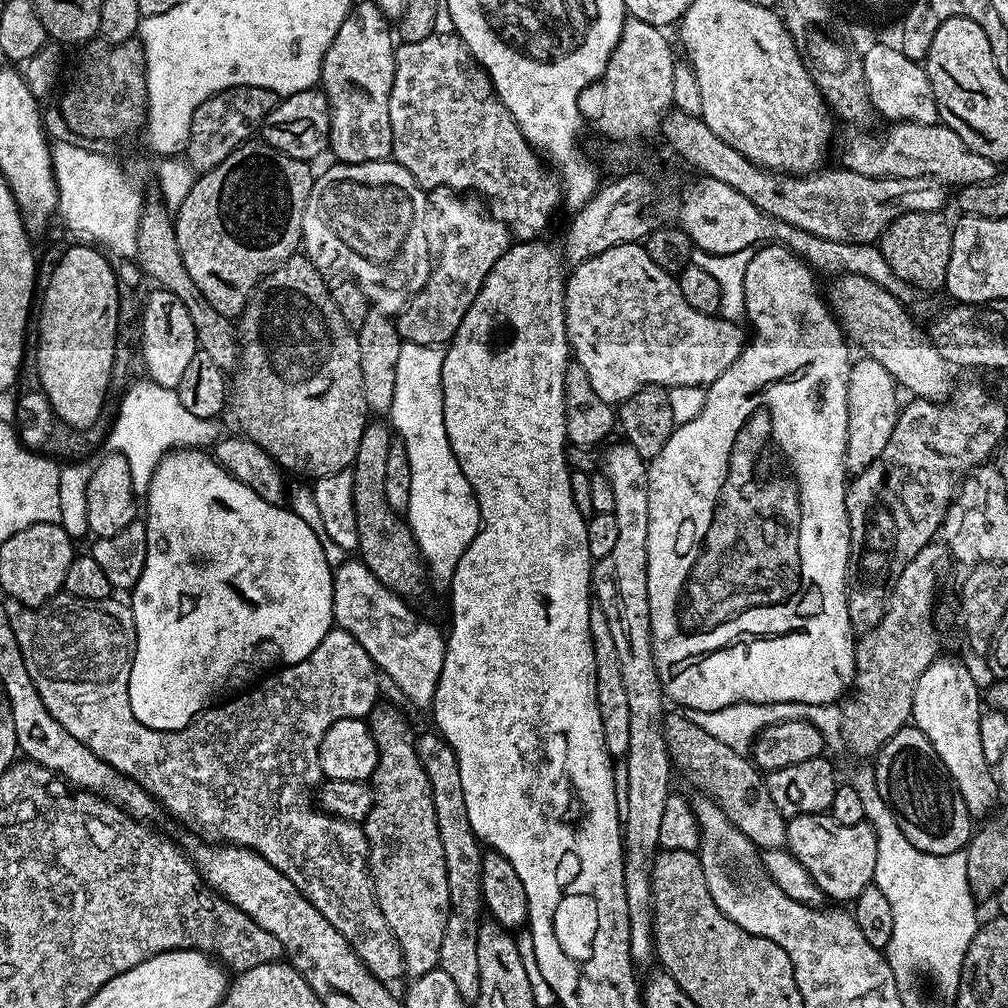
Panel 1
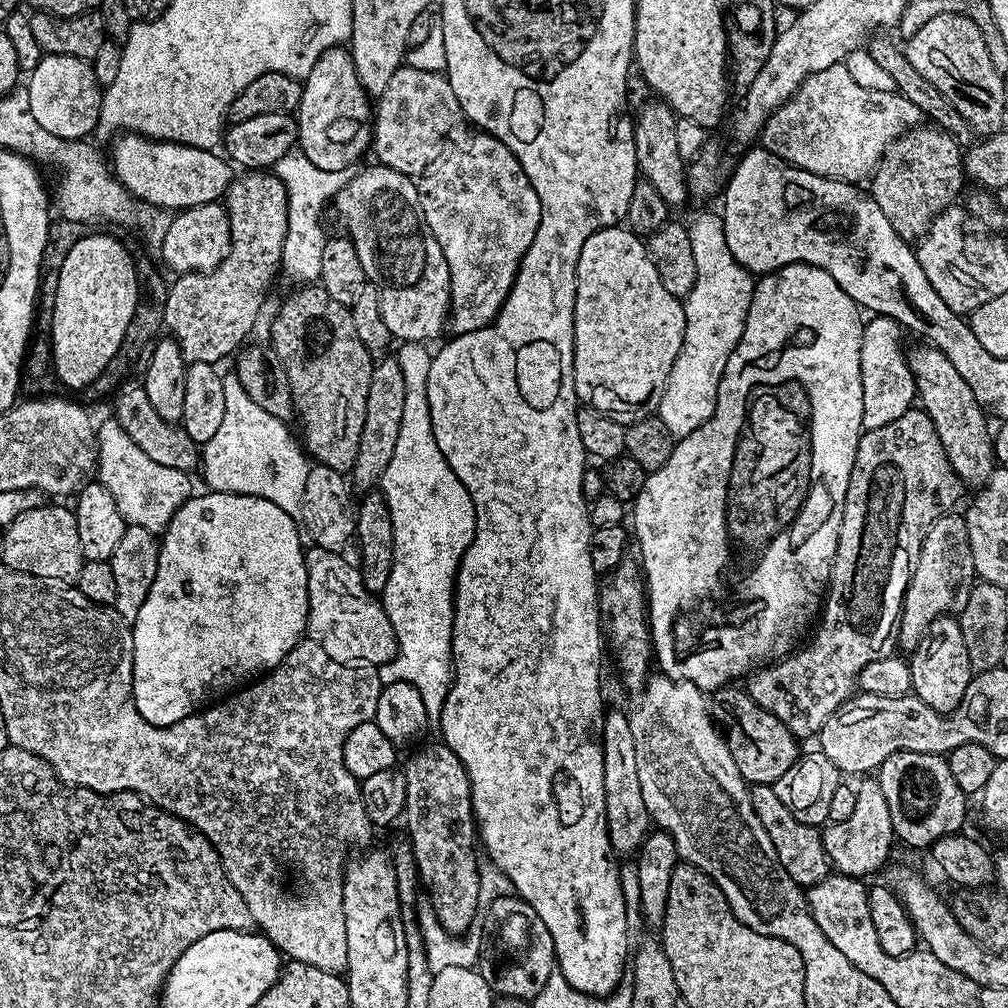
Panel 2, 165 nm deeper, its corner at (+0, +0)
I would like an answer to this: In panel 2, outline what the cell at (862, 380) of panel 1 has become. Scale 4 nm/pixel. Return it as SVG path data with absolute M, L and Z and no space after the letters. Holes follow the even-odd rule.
M873 315L865 323L862 334L862 358L860 359L862 366L862 422L865 429L886 426L890 422L894 422L894 418L902 418L902 414L906 414L917 399L916 379L912 377L912 371L908 369L906 348L904 352L903 346L900 345L900 332L902 333L902 325L888 316Z

